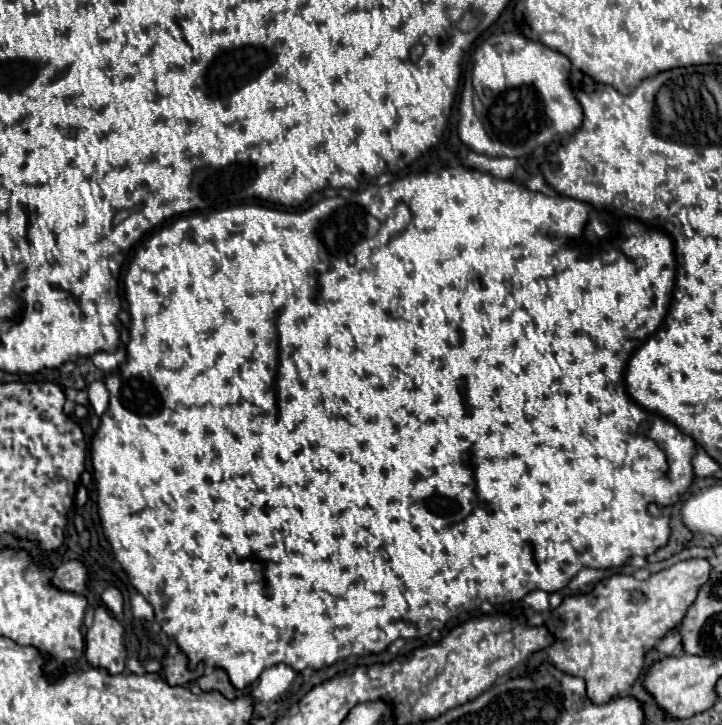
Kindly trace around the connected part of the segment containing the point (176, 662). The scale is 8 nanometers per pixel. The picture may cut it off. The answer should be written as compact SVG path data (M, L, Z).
M179 654L179 656L165 656L161 660L161 666L165 670L165 680L171 686L179 686L179 684L191 684L193 680L197 680L199 676L204 674L204 664L200 663L195 670L189 668L187 664L187 656Z

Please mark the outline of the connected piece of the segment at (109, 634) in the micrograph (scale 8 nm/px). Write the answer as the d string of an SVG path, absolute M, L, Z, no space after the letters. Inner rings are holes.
M105 606L95 608L95 618L85 634L85 656L91 666L107 668L111 674L125 670L123 624Z

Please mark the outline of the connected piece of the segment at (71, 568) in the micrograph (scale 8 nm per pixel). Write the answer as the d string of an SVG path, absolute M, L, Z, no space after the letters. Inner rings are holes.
M69 560L63 562L51 580L57 588L67 590L67 592L83 592L87 586L87 568L79 560Z

